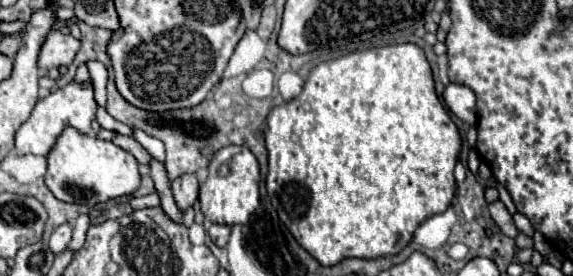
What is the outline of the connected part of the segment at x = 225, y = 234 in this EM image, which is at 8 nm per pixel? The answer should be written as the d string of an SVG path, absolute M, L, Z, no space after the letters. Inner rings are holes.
M213 224L209 228L209 236L211 240L219 246L219 248L225 248L227 240L229 240L229 234L231 234L231 226L219 226L219 224Z

